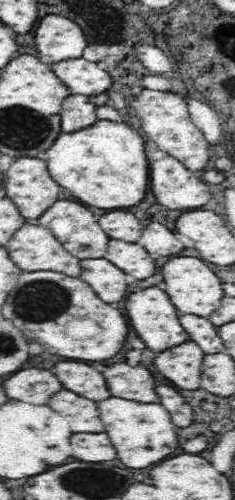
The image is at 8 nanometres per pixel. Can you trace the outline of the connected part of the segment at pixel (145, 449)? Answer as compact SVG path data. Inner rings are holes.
M110 397L102 403L98 403L98 411L100 411L100 419L106 427L106 433L118 451L118 459L130 469L144 469L152 463L158 463L164 457L168 457L170 453L174 453L174 449L178 447L176 445L178 435L174 431L170 411L162 403L144 405L144 403L136 403L136 401L124 401L118 397Z

